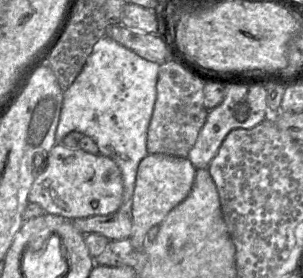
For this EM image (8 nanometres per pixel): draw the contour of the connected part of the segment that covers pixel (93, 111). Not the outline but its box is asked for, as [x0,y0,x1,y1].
[56,36,160,216]

